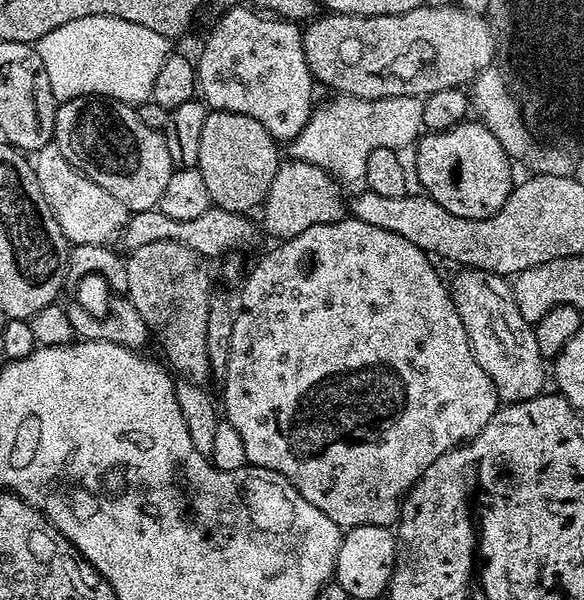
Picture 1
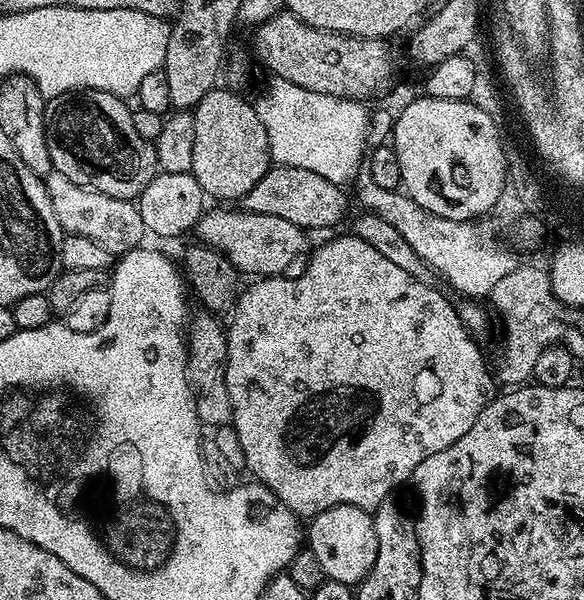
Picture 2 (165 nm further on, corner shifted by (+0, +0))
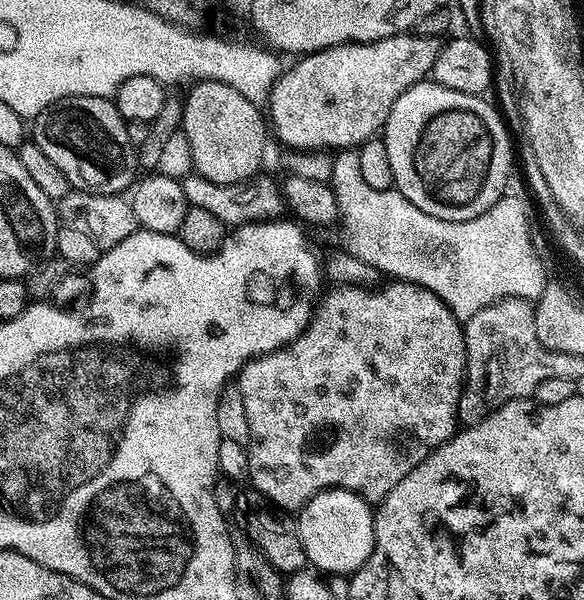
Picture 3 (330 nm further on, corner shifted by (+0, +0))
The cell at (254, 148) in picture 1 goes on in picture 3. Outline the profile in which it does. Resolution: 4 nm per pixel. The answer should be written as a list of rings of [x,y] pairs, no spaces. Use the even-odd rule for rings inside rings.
[[[202,80],[191,85],[193,87],[188,92],[188,97],[183,97],[184,105],[184,122],[182,130],[186,134],[186,138],[190,138],[190,151],[194,154],[194,169],[199,175],[210,178],[210,182],[218,182],[219,184],[237,184],[243,180],[251,180],[253,176],[261,171],[260,168],[264,164],[264,151],[268,148],[268,132],[270,136],[270,128],[266,123],[266,116],[260,113],[261,109],[254,102],[250,102],[250,98],[242,98],[242,94],[238,94],[238,90],[233,90],[230,86],[226,86],[226,82],[214,82],[213,80]]]

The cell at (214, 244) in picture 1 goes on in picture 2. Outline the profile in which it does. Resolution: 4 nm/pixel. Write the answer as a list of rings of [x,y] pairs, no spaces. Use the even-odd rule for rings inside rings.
[[[216,206],[216,209],[205,211],[196,223],[194,232],[199,243],[218,250],[225,256],[236,271],[248,278],[265,276],[289,276],[298,278],[308,265],[310,247],[305,229],[286,222],[286,218],[274,218],[274,214],[254,214],[237,210],[232,206]]]

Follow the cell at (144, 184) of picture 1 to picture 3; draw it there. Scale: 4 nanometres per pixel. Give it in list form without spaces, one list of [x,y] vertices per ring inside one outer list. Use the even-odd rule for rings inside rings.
[[[67,96],[42,110],[31,121],[30,140],[66,174],[69,185],[78,192],[110,194],[118,196],[127,193],[137,183],[138,148],[130,142],[128,121],[116,109],[115,103],[107,96]]]

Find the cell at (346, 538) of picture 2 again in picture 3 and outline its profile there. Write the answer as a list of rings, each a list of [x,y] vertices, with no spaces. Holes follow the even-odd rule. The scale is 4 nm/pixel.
[[[328,488],[314,498],[303,501],[301,508],[304,509],[301,510],[300,516],[298,515],[296,529],[298,538],[302,538],[302,550],[306,550],[306,558],[311,567],[325,574],[351,574],[368,561],[376,541],[374,534],[376,518],[373,505],[361,498],[360,493],[345,488]]]

